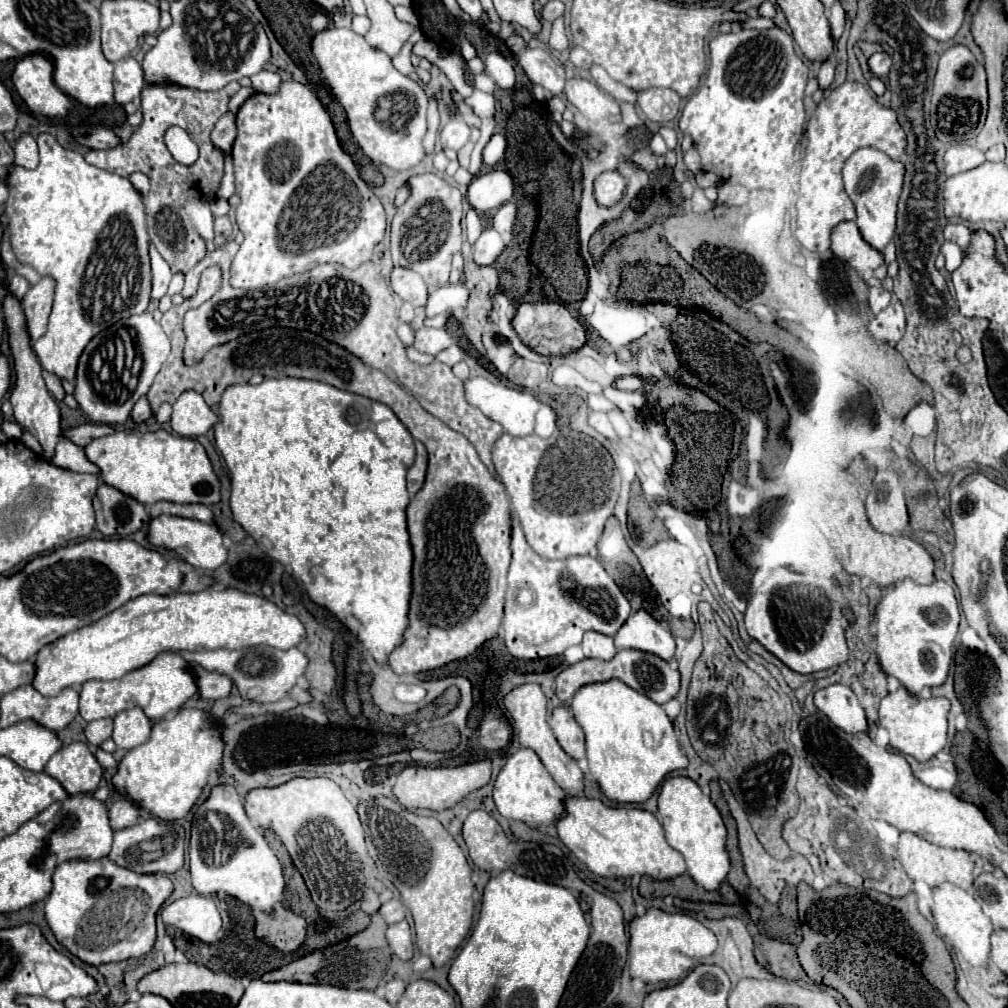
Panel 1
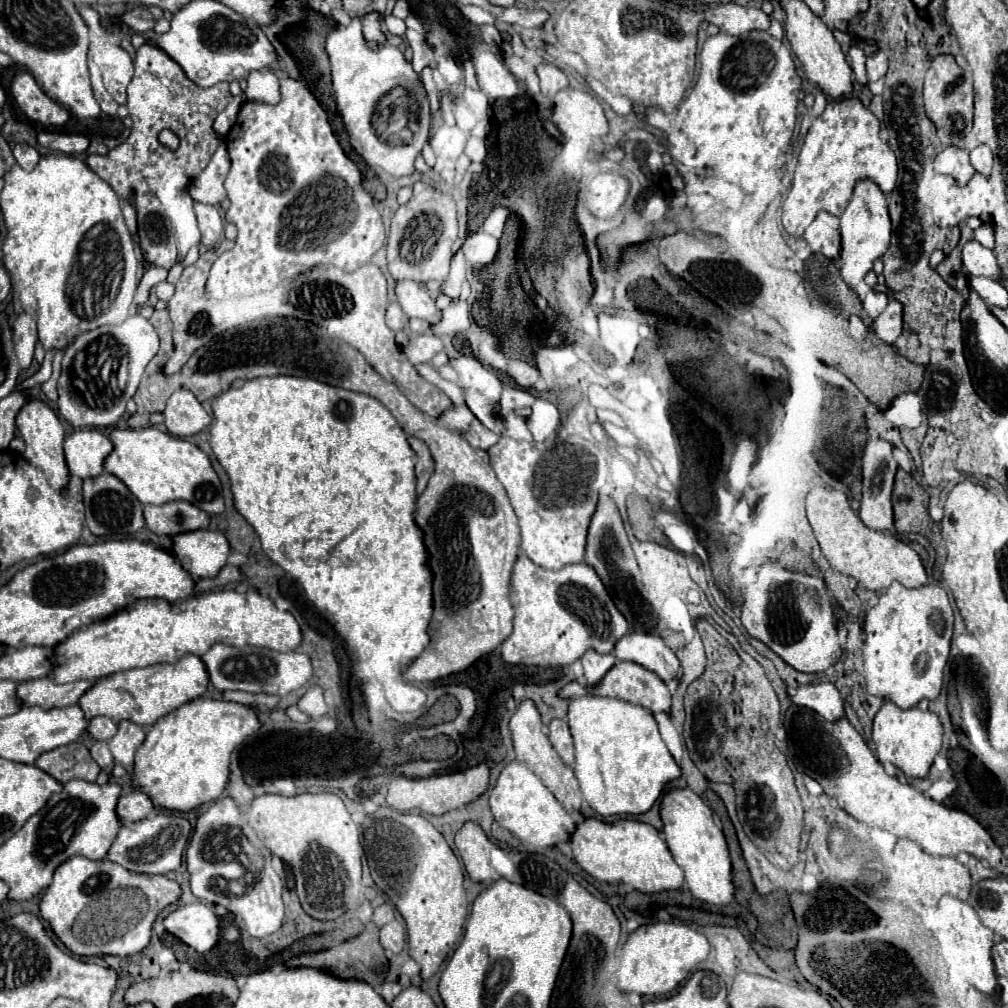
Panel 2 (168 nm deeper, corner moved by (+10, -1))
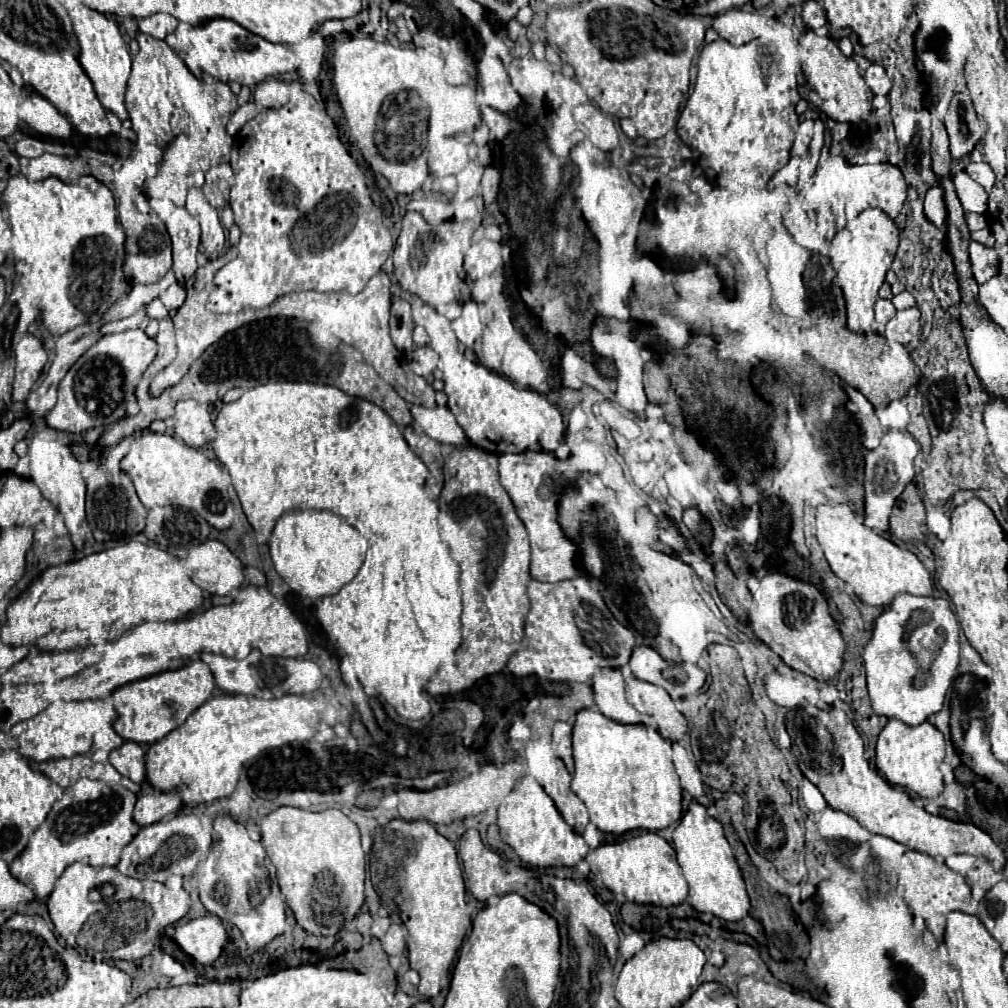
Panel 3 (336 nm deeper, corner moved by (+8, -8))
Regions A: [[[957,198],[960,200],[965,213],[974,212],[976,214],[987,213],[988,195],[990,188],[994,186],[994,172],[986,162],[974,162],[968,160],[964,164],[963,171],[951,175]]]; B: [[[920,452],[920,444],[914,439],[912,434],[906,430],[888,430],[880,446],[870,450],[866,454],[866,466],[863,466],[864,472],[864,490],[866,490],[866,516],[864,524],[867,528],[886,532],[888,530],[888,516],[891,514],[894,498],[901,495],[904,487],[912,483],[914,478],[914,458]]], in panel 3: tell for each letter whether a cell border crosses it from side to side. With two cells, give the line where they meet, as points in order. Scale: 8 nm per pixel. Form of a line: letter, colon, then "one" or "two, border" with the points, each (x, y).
A: two, border (962, 171), (965, 171), (986, 192)
B: one

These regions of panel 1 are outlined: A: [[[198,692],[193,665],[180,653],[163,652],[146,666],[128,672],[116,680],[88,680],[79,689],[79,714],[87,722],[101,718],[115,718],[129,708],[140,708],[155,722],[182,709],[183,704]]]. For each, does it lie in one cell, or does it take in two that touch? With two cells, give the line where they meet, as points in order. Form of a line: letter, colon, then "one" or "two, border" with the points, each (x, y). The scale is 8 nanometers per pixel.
A: one

